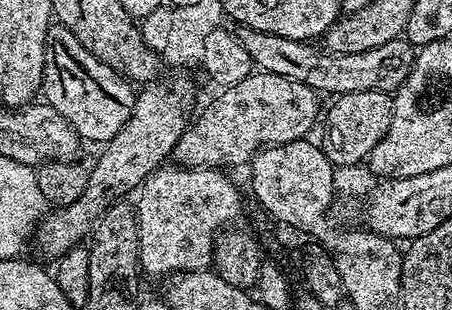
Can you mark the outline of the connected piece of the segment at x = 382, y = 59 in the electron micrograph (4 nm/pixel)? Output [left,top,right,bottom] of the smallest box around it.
[236,26,417,97]

